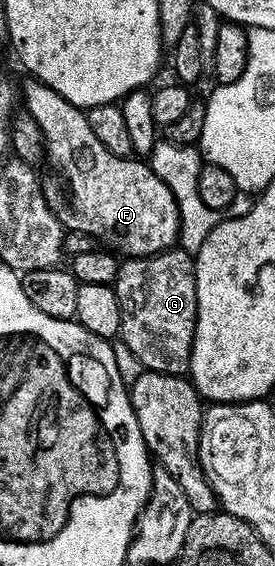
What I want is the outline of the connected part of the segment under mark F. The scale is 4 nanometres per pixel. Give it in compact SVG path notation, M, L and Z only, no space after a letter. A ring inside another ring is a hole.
M27 78L27 81L23 84L23 92L21 88L21 96L22 99L23 96L27 99L25 110L29 114L33 114L33 118L37 118L37 126L41 126L43 147L45 149L45 165L47 164L47 173L44 171L41 176L45 202L49 202L53 214L63 223L63 227L67 232L89 234L100 245L106 246L108 249L114 250L116 253L122 254L127 258L132 256L152 256L158 252L165 252L169 248L176 247L179 239L179 210L177 202L173 198L173 190L169 190L169 186L165 186L165 182L161 182L161 178L151 168L150 163L144 162L139 158L124 158L113 154L109 150L105 150L105 146L101 146L101 142L97 142L97 134L93 134L93 130L89 130L86 111L73 106L65 98L61 98L61 94L57 94L52 88L41 83L40 80Z

